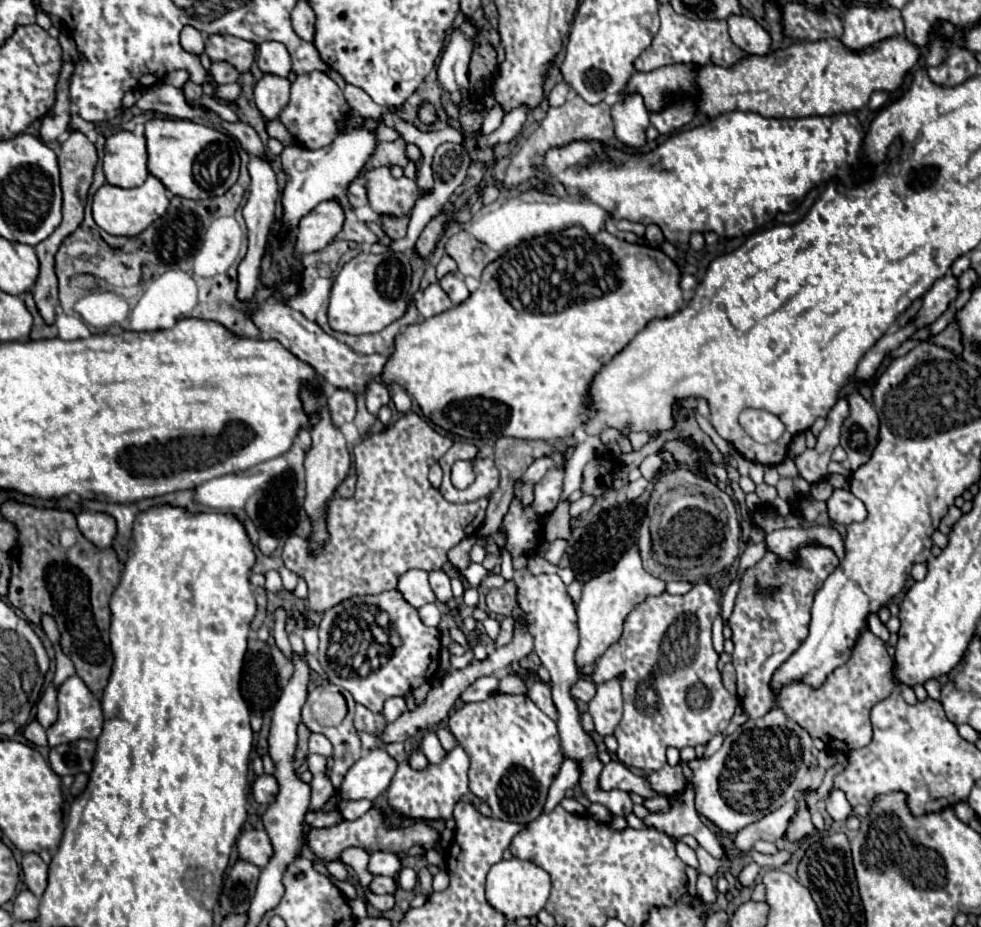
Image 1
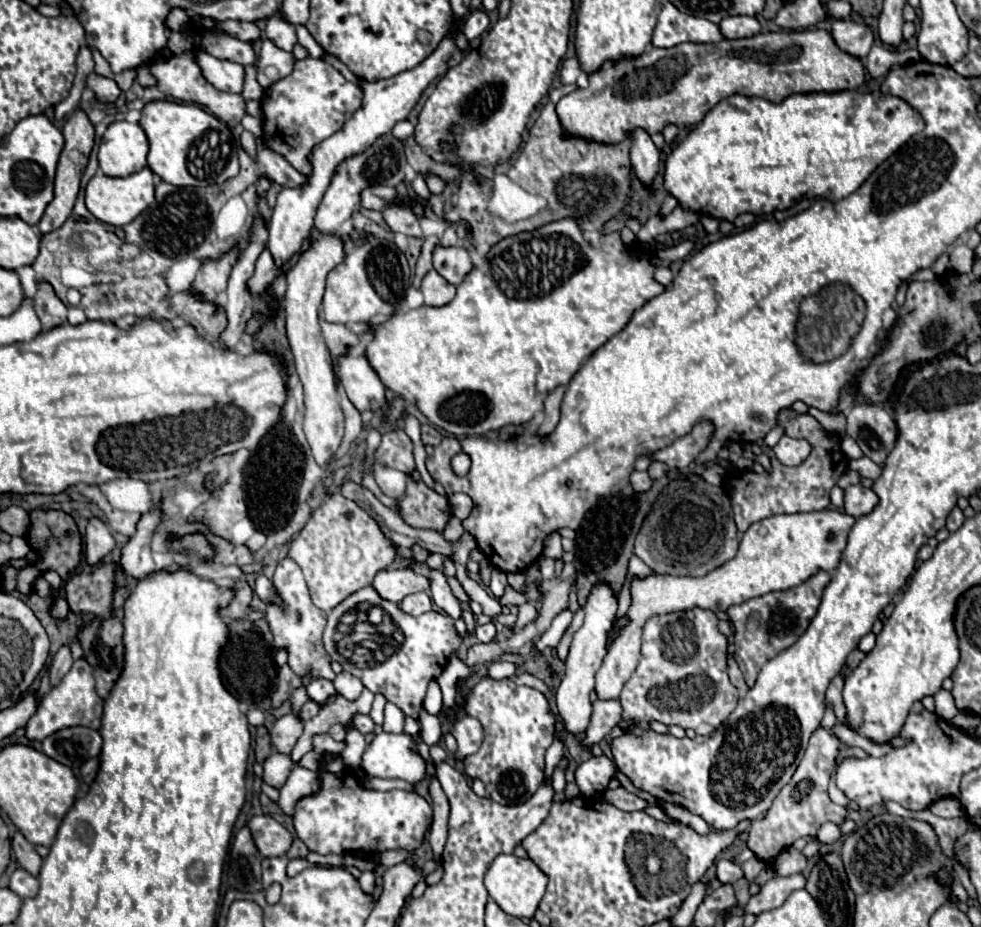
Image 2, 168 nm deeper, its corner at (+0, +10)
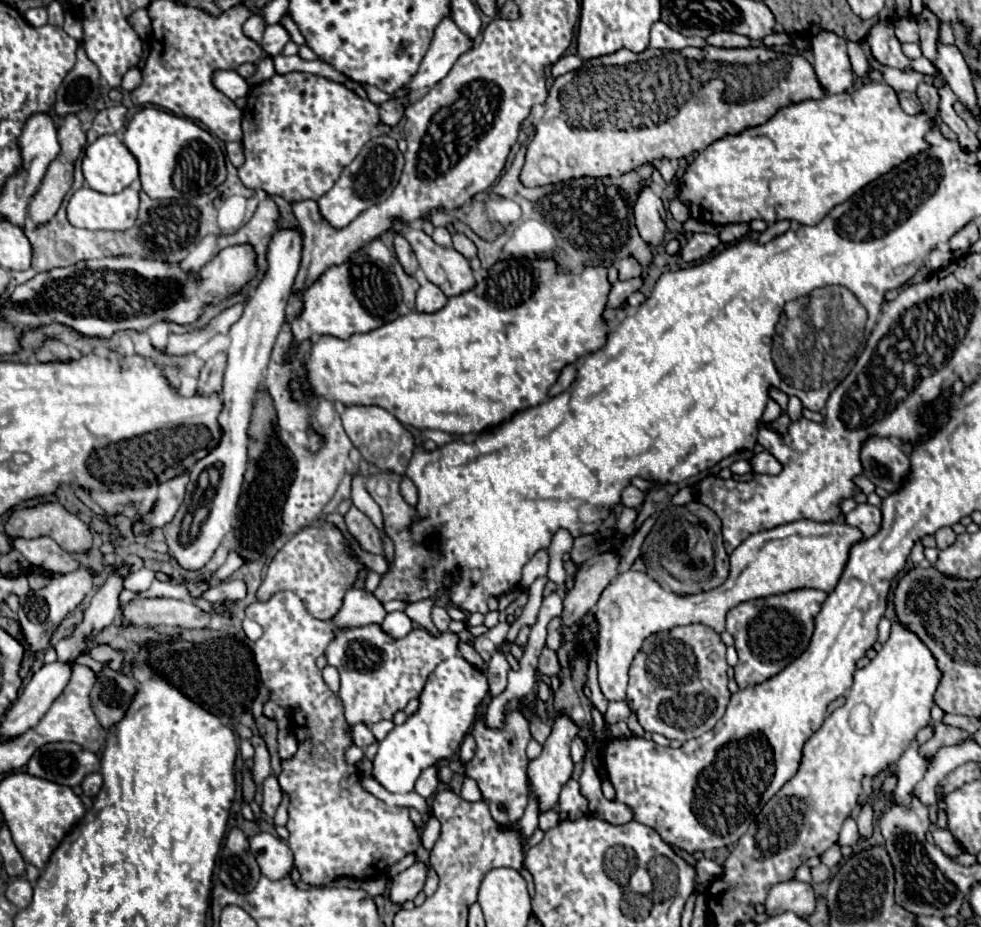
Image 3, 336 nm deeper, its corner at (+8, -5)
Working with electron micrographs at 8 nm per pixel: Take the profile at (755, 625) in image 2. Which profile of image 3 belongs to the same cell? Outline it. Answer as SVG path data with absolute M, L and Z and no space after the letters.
M797 588L785 594L741 602L727 612L727 632L735 638L735 650L739 654L739 662L735 666L739 688L769 680L807 650L815 628L815 616L819 614L825 598L827 594L823 590Z

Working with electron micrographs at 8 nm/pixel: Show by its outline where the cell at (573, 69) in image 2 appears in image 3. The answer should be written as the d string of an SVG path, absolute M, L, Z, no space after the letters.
M569 54L569 56L563 56L563 58L559 58L559 60L553 64L551 72L553 72L553 76L561 76L561 74L565 74L565 72L577 70L581 64L583 64L581 56L577 56L577 54Z

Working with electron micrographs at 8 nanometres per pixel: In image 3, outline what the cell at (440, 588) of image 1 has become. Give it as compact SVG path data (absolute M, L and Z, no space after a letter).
M433 606L433 622L439 628L439 632L447 632L449 630L449 624L451 624L451 618L449 618L449 614L447 614L445 608Z

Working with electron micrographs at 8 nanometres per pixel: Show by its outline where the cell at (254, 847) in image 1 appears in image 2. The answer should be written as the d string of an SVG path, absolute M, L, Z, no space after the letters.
M259 815L259 817L251 817L247 823L255 847L259 849L261 857L279 857L281 853L285 853L291 845L291 833L277 823L273 817L269 815Z

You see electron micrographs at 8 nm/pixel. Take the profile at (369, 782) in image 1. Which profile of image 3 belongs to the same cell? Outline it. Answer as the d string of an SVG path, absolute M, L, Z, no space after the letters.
M461 656L443 660L427 678L419 694L417 712L407 716L405 724L395 726L385 740L379 742L379 750L373 760L373 774L377 782L389 792L411 792L421 770L437 766L439 760L449 760L459 750L461 740L471 730L481 710L485 694L487 678L479 668L471 666Z

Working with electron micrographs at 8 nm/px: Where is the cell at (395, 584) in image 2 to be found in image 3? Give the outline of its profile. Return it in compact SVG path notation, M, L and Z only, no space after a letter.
M351 588L331 622L337 628L359 628L367 624L381 624L383 618L383 604L371 592L365 592L363 588Z

